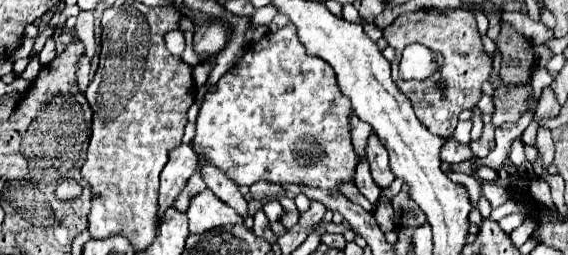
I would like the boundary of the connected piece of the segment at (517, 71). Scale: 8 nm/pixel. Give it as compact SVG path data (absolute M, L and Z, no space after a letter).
M501 23L501 35L497 39L497 47L503 53L501 79L505 83L525 83L535 67L533 45L515 31L511 23Z

